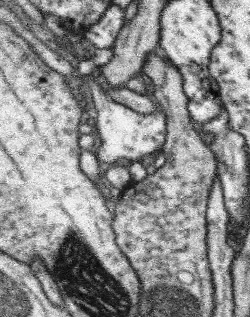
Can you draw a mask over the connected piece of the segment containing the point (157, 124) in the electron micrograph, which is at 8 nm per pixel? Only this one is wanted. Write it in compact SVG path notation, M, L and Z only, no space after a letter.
M91 74L85 76L89 87L91 100L97 113L96 130L101 138L97 159L103 163L123 165L129 162L140 162L148 156L162 153L162 147L167 141L167 113L157 103L155 113L139 113L125 105L111 101L107 93L101 90Z

